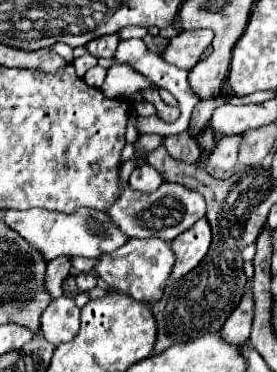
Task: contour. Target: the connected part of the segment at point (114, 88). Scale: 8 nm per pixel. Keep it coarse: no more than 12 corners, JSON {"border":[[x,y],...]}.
{"border":[[114,63],[100,89],[106,97],[126,99],[154,87],[128,65]]}

